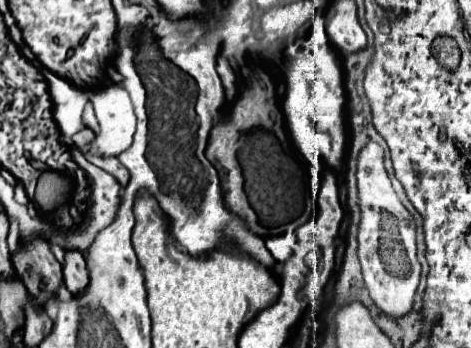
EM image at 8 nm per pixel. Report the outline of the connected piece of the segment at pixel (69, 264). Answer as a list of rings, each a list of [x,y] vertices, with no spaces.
[[[77,249],[65,251],[65,263],[63,263],[63,281],[67,289],[75,295],[87,285],[87,269],[85,269],[85,259],[83,253]]]

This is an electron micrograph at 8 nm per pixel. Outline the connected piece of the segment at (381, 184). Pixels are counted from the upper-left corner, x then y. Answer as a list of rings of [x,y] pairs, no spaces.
[[[367,143],[357,159],[357,197],[361,209],[359,221],[359,261],[363,279],[375,305],[391,315],[403,317],[413,307],[413,297],[419,285],[421,265],[415,257],[415,223],[411,213],[401,205],[389,175],[383,165],[383,149],[377,143]]]

